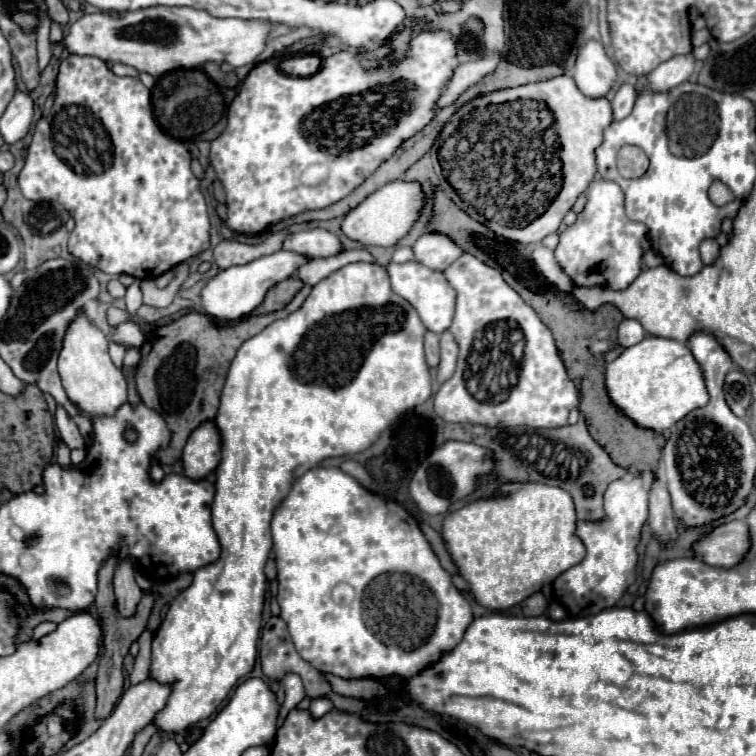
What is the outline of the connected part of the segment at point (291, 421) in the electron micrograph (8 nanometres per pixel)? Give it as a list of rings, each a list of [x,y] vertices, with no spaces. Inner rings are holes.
[[[357,261],[317,283],[295,313],[273,321],[239,347],[215,417],[223,449],[211,513],[223,551],[215,563],[193,573],[191,587],[171,601],[153,637],[149,675],[159,683],[173,683],[173,693],[165,709],[153,719],[161,731],[183,731],[187,725],[213,715],[237,681],[253,669],[267,587],[263,569],[271,551],[269,525],[275,509],[305,471],[327,457],[365,451],[393,421],[431,397],[431,377],[423,355],[425,331],[413,305],[393,293],[385,267]]]

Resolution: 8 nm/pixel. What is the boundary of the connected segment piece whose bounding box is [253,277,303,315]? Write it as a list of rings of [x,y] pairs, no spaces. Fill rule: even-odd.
[[[289,277],[289,279],[281,281],[281,283],[277,283],[277,285],[269,291],[267,301],[265,301],[263,305],[259,305],[253,313],[255,313],[255,315],[263,315],[263,313],[271,313],[271,311],[277,311],[277,309],[285,307],[285,303],[291,301],[301,287],[303,287],[303,285],[301,285],[299,277]]]

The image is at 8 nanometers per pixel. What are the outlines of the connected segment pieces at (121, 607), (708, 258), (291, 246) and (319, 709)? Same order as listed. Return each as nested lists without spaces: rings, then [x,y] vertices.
[[[121,561],[115,571],[115,597],[117,597],[117,611],[121,617],[133,617],[137,611],[137,603],[141,601],[141,589],[133,579],[133,567],[129,561]]]
[[[705,239],[701,243],[701,259],[705,265],[713,265],[719,259],[719,253],[721,253],[721,249],[715,239]]]
[[[315,227],[315,229],[289,233],[283,241],[283,249],[309,255],[309,257],[329,257],[341,251],[341,243],[333,233]]]
[[[317,697],[317,699],[313,699],[311,701],[311,707],[309,707],[309,711],[311,711],[311,715],[315,717],[315,719],[319,719],[319,717],[323,717],[327,711],[331,711],[333,709],[333,703],[327,699],[327,697]]]

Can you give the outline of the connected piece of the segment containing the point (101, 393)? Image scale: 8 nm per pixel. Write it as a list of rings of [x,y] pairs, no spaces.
[[[79,311],[65,329],[57,369],[67,397],[89,417],[113,415],[127,401],[127,383],[121,369],[117,369],[109,357],[109,339],[87,319],[85,311]]]

